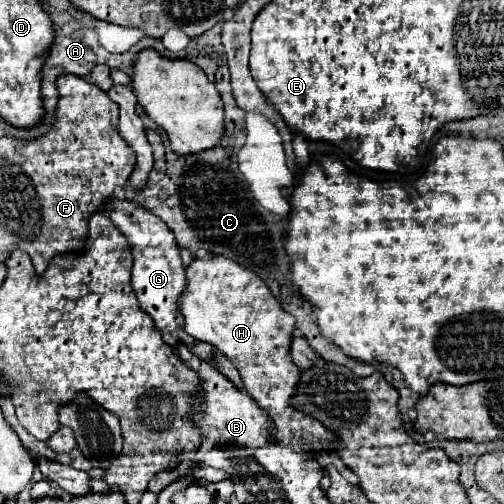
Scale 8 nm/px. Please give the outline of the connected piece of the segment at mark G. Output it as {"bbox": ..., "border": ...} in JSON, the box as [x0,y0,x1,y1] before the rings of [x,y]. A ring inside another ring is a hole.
{"bbox":[102,198,214,360],"border":[[[112,198],[110,202],[104,204],[102,214],[108,214],[114,226],[118,226],[118,230],[130,242],[132,258],[134,258],[130,284],[138,296],[140,308],[152,316],[154,326],[162,332],[166,344],[176,346],[178,342],[182,342],[188,346],[192,354],[202,356],[202,360],[210,360],[210,354],[214,354],[214,348],[184,332],[184,318],[178,310],[178,294],[182,294],[182,290],[186,288],[186,278],[184,278],[184,264],[180,260],[178,244],[174,242],[174,234],[166,230],[166,224],[160,222],[160,218],[156,218],[150,210],[142,208],[140,204],[132,200]]]}

